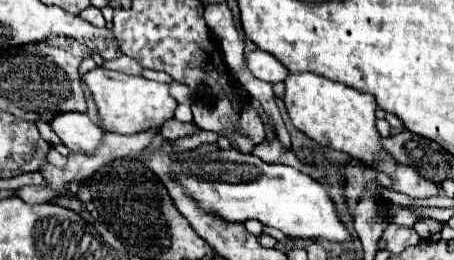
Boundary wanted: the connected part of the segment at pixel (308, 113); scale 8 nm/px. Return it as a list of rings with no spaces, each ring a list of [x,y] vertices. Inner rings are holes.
[[[312,72],[288,74],[284,84],[284,104],[292,124],[298,130],[302,130],[306,136],[310,136],[322,146],[344,152],[388,176],[394,176],[398,162],[382,146],[382,138],[376,130],[376,100],[372,94],[358,92],[354,88],[348,88]]]

